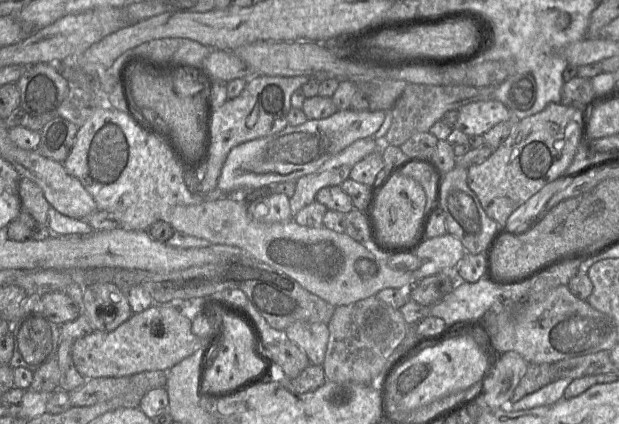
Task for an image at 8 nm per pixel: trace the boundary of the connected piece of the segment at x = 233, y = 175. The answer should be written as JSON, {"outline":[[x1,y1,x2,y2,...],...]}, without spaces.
{"outline":[[338,110,322,119,308,119,297,126,288,124,275,134,241,143,229,152,217,182,217,190,231,195,244,190,267,190,268,185,296,181,311,174,353,142,373,137,386,117,385,111]]}

